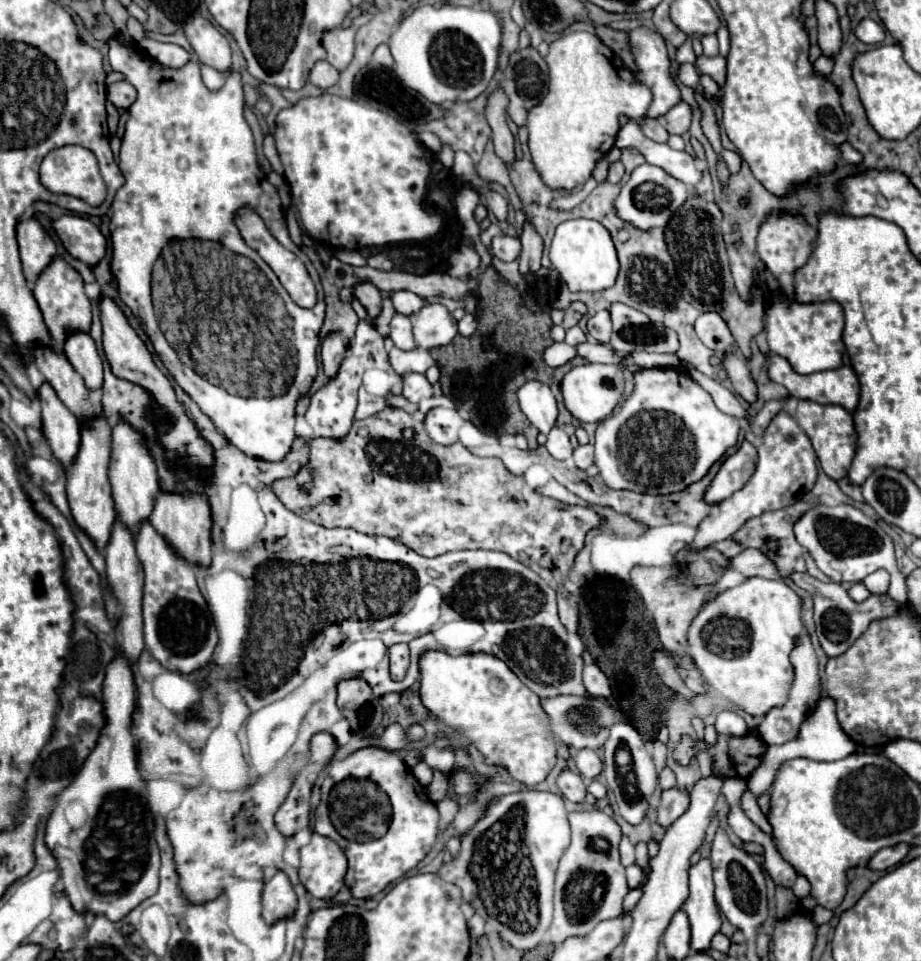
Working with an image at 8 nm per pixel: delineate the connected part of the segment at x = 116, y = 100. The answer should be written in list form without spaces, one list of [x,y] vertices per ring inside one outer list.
[[[118,81],[108,85],[108,101],[118,109],[128,109],[136,101],[136,89],[128,81]]]

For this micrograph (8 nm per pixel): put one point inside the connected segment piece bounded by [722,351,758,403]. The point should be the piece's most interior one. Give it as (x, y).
(742, 381)

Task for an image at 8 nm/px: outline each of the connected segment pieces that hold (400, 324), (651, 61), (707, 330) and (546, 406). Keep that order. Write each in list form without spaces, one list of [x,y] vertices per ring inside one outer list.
[[[396,313],[390,321],[390,339],[394,341],[394,345],[402,351],[410,351],[414,349],[414,335],[412,335],[412,319],[408,315],[400,315]]]
[[[638,27],[634,31],[630,31],[630,51],[634,55],[634,61],[636,61],[636,71],[634,71],[634,79],[642,85],[646,85],[650,91],[652,91],[652,103],[648,107],[648,113],[646,117],[662,117],[666,115],[674,105],[678,105],[682,99],[680,99],[680,89],[678,89],[678,83],[676,79],[670,75],[670,69],[672,69],[672,63],[670,63],[670,57],[668,57],[668,51],[666,51],[666,45],[664,45],[664,37],[658,33],[658,31],[652,31],[648,27]]]
[[[714,311],[702,313],[696,319],[694,329],[700,341],[716,353],[724,353],[730,347],[734,347],[734,337],[726,327],[726,321]]]
[[[540,381],[526,383],[518,391],[518,403],[522,413],[530,419],[530,423],[544,435],[550,433],[550,429],[556,425],[558,419],[558,407],[554,393],[548,385]]]

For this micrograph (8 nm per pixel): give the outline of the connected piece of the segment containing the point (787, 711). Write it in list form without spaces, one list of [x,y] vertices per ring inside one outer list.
[[[804,633],[798,641],[796,641],[796,647],[790,655],[792,659],[792,665],[794,665],[794,683],[792,683],[792,689],[790,689],[790,697],[788,697],[788,703],[784,707],[774,707],[768,711],[768,715],[764,717],[764,721],[760,723],[758,731],[762,735],[762,739],[768,743],[768,745],[782,745],[782,743],[788,743],[792,739],[798,737],[798,729],[800,725],[804,723],[806,715],[810,715],[810,711],[816,707],[816,703],[820,701],[820,675],[818,675],[818,659],[816,659],[816,653],[812,649],[812,643],[810,643],[810,637],[808,633]]]

